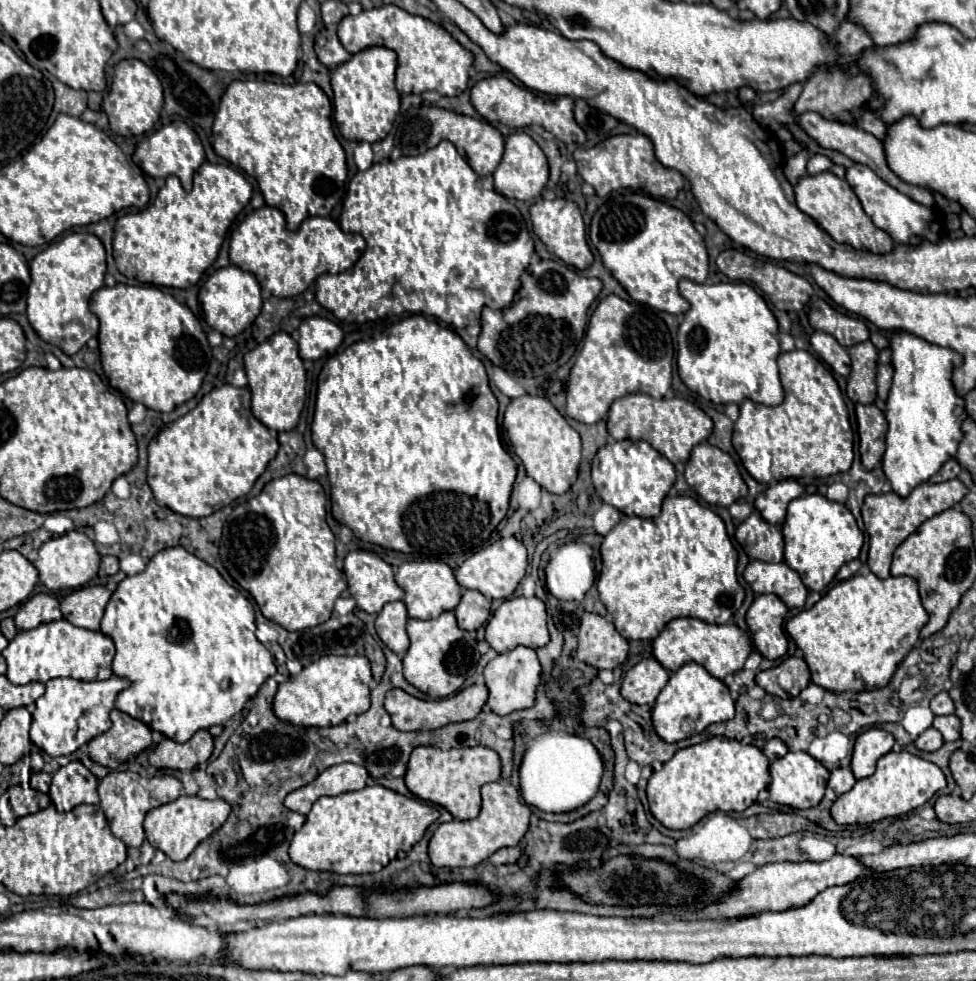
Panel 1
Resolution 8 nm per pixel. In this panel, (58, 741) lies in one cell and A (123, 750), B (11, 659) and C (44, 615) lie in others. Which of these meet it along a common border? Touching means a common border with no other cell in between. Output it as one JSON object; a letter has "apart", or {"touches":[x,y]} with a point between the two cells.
{"A":{"touches":[102,731]},"B":{"touches":[78,679]},"C":"apart"}

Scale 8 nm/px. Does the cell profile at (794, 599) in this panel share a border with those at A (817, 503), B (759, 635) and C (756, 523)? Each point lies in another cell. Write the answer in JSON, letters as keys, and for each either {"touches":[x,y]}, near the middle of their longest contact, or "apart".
{"A":{"touches":[797,573]},"B":{"touches":[775,595]},"C":{"touches":[766,561]}}

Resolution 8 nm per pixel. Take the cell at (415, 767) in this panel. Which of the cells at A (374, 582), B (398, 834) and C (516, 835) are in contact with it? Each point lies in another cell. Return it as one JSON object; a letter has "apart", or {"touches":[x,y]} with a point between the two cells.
{"A":"apart","B":{"touches":[425,800]},"C":{"touches":[480,802]}}

